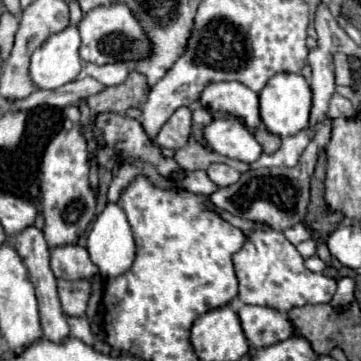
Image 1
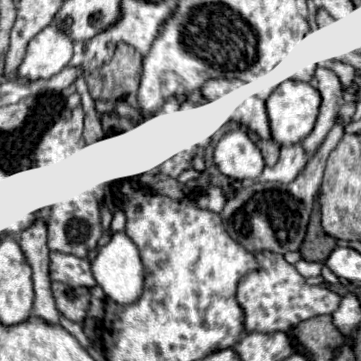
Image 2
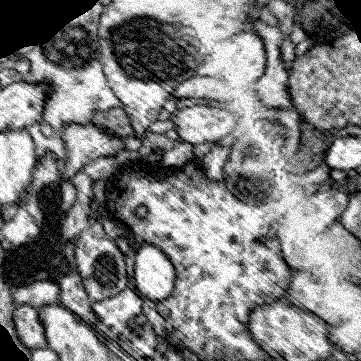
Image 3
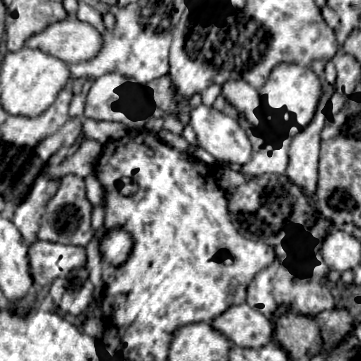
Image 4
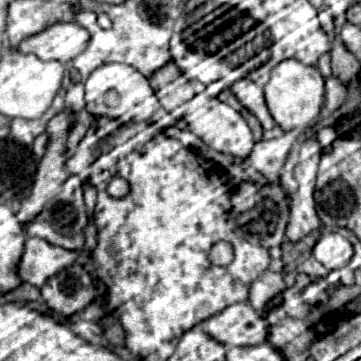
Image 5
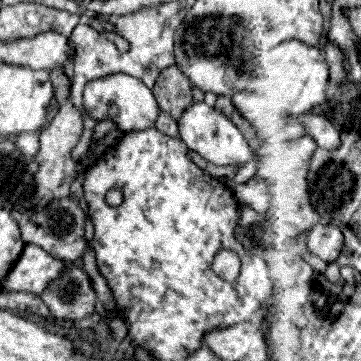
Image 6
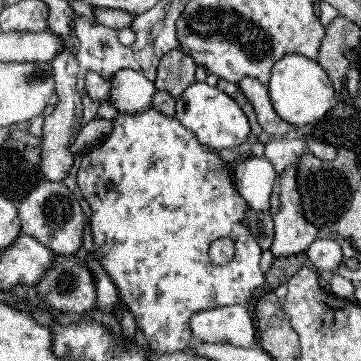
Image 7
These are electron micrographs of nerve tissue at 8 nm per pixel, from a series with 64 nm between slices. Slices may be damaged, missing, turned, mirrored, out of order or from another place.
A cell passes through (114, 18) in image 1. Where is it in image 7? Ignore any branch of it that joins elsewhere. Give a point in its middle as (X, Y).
(7, 47)

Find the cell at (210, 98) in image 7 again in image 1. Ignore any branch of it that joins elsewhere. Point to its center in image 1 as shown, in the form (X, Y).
(228, 137)

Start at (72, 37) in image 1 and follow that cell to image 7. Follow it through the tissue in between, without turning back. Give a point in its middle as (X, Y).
(2, 94)

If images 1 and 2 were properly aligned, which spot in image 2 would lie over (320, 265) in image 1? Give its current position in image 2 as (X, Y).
(323, 277)

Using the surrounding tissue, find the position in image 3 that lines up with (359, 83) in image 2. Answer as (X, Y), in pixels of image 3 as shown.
(283, 4)

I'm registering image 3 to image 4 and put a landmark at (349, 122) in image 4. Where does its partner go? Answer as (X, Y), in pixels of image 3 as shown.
(304, 40)

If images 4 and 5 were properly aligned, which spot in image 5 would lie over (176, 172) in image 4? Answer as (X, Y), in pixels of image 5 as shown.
(174, 171)

